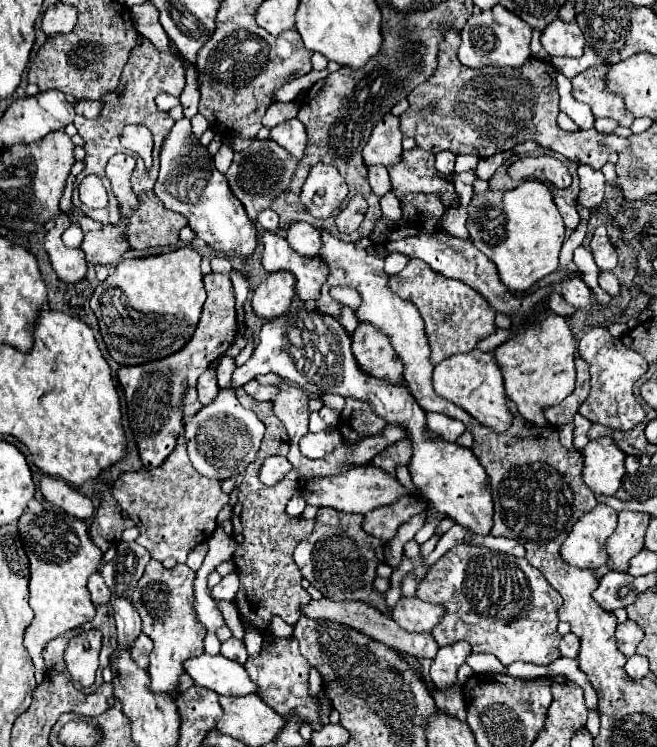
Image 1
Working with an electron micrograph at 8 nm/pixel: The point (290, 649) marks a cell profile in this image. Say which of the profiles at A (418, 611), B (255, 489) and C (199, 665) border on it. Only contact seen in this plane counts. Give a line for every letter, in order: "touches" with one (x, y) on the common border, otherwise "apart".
A: apart
B: touches (269, 643)
C: touches (251, 679)

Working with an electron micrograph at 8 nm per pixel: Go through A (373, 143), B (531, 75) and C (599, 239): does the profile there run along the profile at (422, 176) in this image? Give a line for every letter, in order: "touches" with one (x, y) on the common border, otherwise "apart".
A: touches (398, 161)
B: touches (425, 150)
C: apart

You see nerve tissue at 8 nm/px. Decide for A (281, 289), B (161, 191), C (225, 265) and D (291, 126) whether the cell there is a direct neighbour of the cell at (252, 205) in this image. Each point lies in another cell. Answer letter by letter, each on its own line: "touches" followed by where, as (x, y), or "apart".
A: apart
B: touches (239, 200)
C: apart
D: touches (283, 148)

